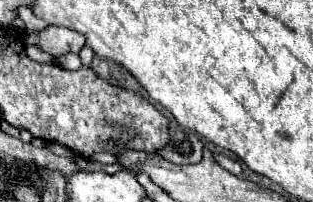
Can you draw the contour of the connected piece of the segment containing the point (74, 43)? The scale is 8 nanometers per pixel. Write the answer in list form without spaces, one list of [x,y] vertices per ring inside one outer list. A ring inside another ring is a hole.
[[[48,27],[40,33],[28,33],[26,43],[40,45],[44,51],[48,51],[54,57],[60,57],[64,53],[80,53],[86,39],[82,33],[70,31],[66,27]]]

